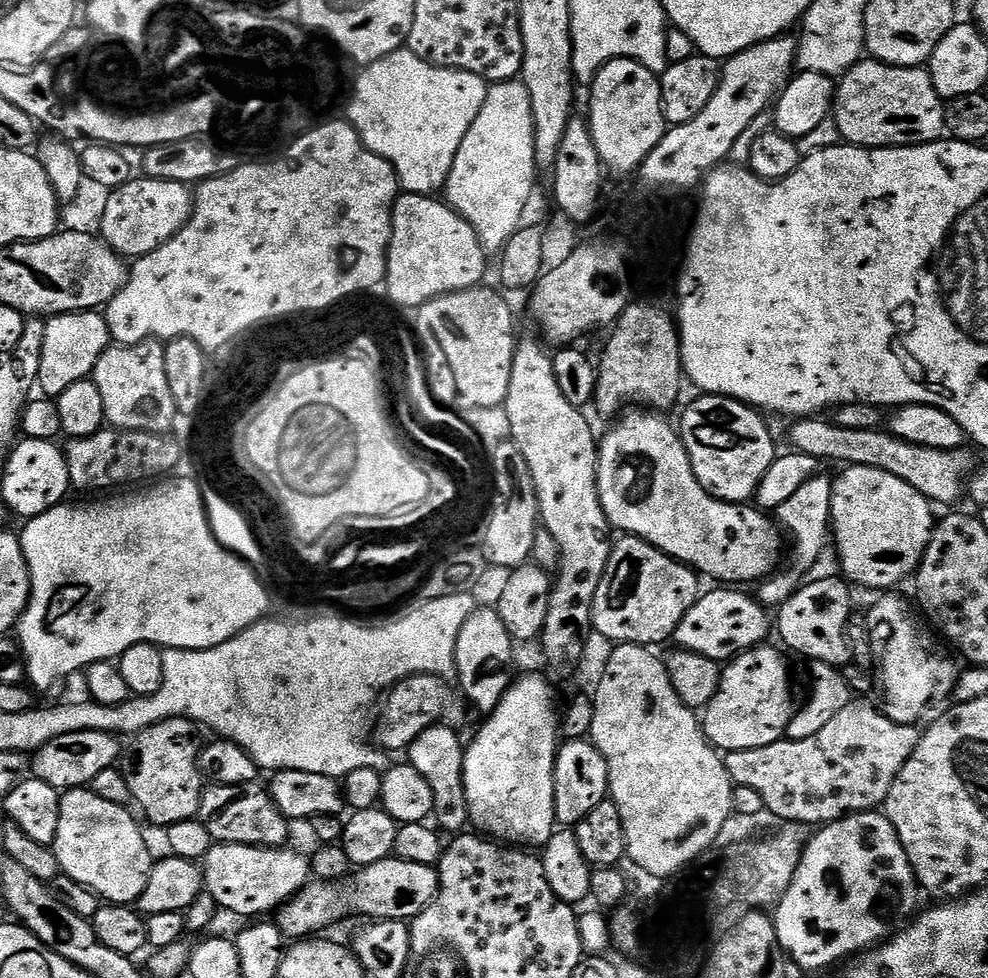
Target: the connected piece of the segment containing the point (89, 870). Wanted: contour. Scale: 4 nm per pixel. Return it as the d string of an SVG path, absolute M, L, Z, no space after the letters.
M87 787L65 791L60 797L54 851L63 875L95 892L101 901L132 906L146 890L154 855L128 811L125 806L98 797Z

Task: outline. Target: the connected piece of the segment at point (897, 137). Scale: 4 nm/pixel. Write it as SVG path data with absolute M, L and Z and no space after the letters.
M864 58L839 77L831 115L841 141L849 145L906 148L909 144L932 144L945 135L944 106L945 101L934 90L932 75L923 67L897 68L895 64Z

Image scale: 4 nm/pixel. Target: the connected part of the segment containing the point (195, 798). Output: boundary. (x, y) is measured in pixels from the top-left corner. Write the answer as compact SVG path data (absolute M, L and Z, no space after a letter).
M167 720L165 724L155 724L135 733L131 737L132 745L129 748L127 745L126 748L126 759L123 761L122 771L132 795L131 803L140 807L144 811L145 818L150 823L157 824L160 830L167 829L170 824L191 820L200 811L202 777L198 763L197 745L192 745L192 740L188 737L192 731L194 731L193 725L187 720Z

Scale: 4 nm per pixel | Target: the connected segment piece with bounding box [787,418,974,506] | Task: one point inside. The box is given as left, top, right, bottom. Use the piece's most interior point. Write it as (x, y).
(940, 475)

